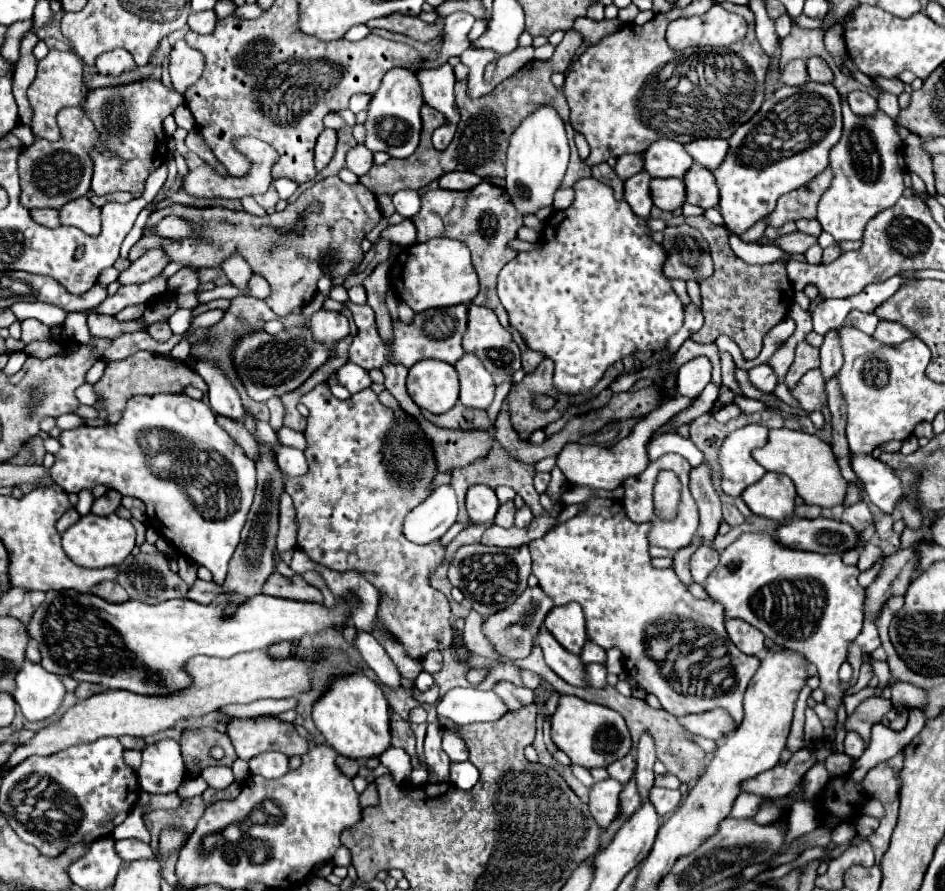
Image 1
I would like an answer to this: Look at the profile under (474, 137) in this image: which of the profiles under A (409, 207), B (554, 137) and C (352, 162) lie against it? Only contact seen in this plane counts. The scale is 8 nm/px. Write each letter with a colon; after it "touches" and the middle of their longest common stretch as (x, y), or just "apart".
A: touches (404, 189)
B: touches (520, 123)
C: touches (367, 171)

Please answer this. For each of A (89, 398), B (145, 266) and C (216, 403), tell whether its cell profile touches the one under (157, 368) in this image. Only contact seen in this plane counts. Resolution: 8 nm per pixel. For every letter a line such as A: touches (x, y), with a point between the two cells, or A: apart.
A: touches (96, 394)
B: apart
C: touches (199, 376)

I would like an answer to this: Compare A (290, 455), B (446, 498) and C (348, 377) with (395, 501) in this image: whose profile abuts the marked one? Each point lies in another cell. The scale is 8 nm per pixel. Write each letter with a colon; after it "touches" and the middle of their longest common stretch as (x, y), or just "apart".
A: touches (307, 467)
B: touches (402, 527)
C: touches (361, 391)

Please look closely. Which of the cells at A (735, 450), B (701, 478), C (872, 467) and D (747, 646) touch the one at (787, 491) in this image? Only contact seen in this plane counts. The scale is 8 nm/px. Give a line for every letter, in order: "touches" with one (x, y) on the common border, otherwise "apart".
A: touches (753, 483)
B: apart
C: apart
D: apart

